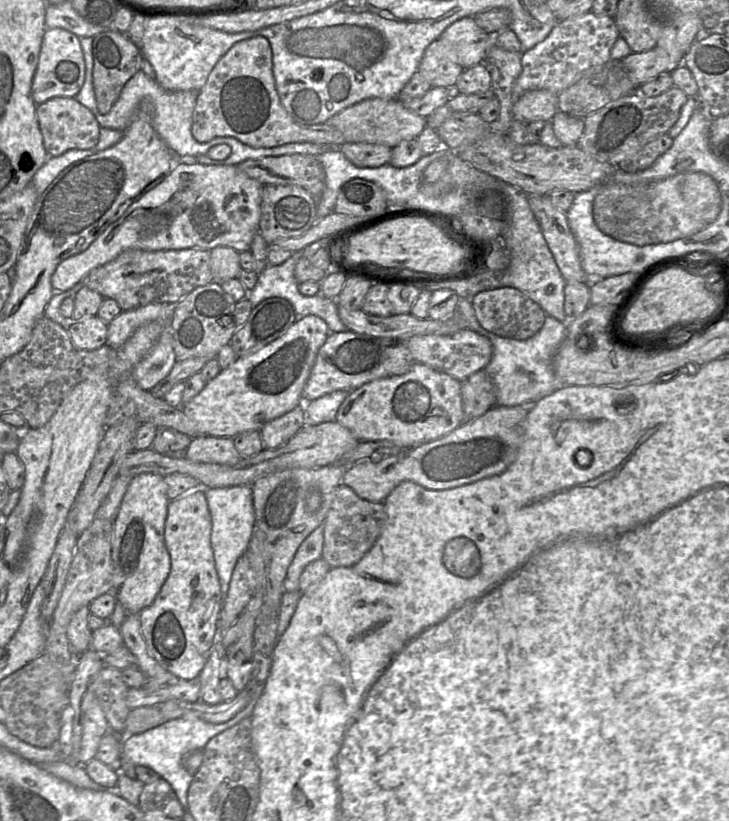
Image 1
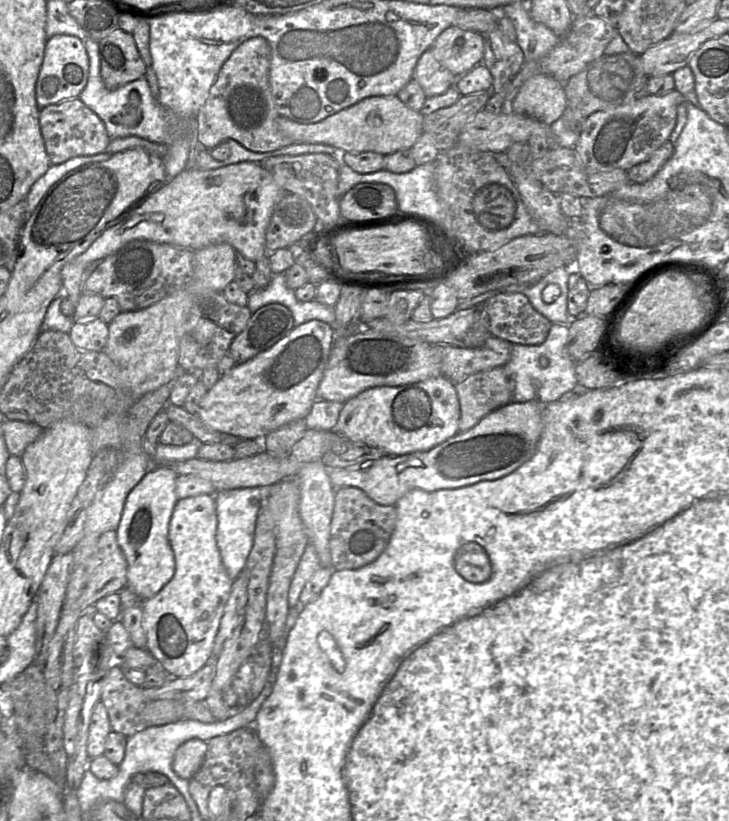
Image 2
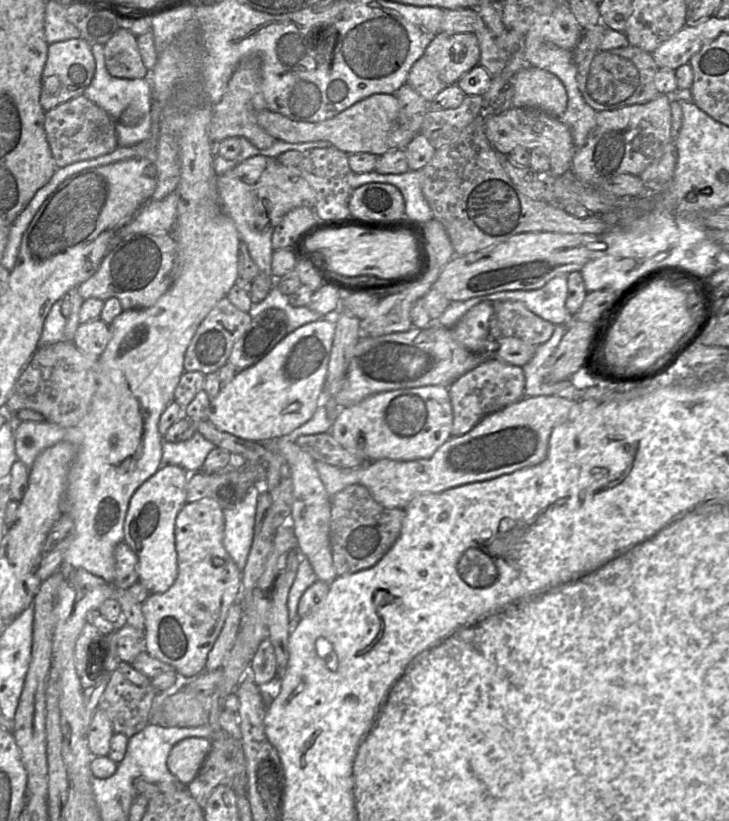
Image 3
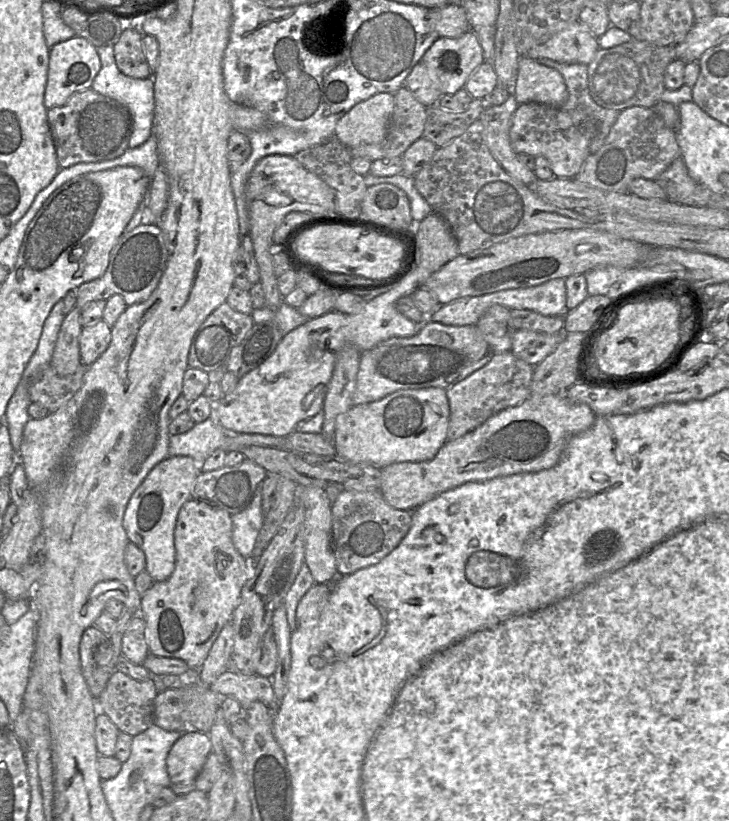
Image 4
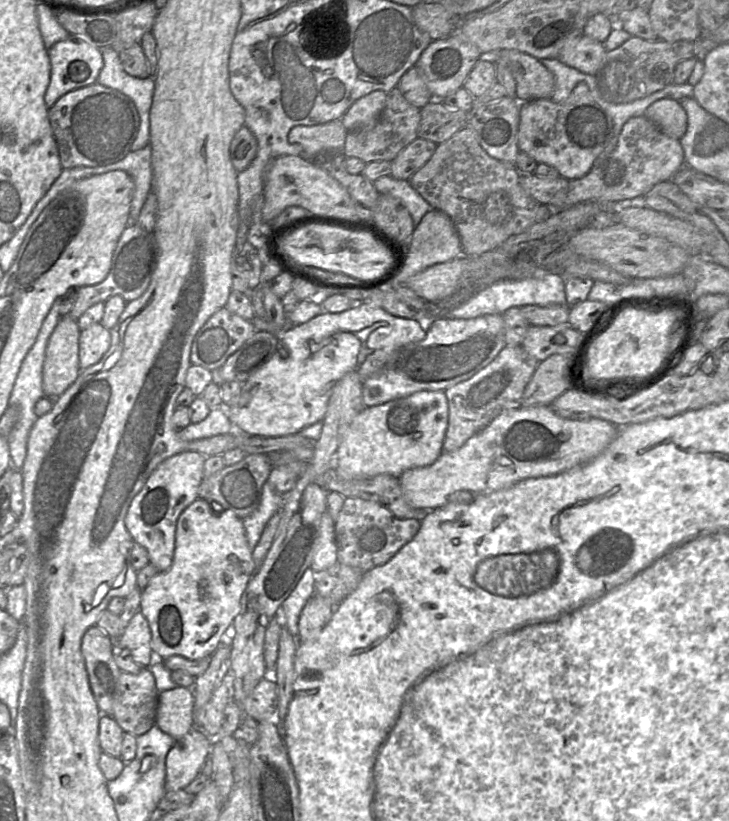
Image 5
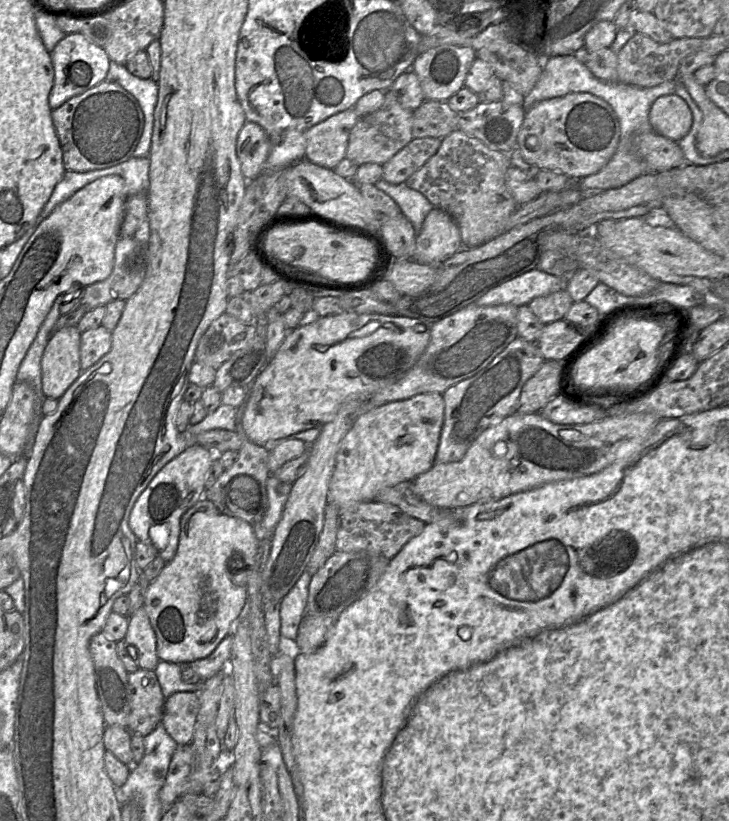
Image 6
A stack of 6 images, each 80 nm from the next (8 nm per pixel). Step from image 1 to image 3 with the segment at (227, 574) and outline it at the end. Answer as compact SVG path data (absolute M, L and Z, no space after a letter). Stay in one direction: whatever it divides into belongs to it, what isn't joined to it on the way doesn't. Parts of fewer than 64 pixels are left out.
M256 483L250 487L240 503L224 509L223 544L242 572L253 543L258 499L263 490L260 484Z

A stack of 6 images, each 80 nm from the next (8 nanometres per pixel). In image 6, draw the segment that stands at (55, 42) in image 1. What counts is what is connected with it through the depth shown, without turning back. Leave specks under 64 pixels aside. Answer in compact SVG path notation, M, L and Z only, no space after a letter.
M80 33L66 34L50 53L54 71L53 86L48 96L51 109L56 109L70 98L82 94L106 80L110 59L103 47L90 42Z

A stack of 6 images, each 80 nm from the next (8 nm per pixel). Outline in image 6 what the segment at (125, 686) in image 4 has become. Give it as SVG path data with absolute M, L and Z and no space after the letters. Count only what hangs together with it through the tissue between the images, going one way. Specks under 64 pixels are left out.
M139 668L133 673L128 673L130 714L127 729L131 733L146 736L161 722L165 698L162 695L160 684L154 670Z

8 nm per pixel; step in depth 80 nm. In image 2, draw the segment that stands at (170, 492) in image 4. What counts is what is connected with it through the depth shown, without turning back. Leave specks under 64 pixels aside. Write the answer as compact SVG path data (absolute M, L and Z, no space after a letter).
M157 467L148 472L129 493L117 529L118 544L127 560L127 587L142 600L155 596L175 574L175 556L169 542L168 532L174 507L179 500L176 494L177 477L178 474L170 467Z

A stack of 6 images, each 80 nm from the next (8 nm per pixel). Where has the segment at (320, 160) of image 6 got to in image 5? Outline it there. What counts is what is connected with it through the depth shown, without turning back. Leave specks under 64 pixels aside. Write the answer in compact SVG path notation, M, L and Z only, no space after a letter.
M338 119L314 126L295 126L288 140L291 144L300 144L305 157L313 159L320 152L343 152L347 133Z

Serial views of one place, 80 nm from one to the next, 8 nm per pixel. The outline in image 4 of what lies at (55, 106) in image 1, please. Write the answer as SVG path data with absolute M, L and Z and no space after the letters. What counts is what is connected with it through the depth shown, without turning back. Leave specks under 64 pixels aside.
M91 88L73 94L61 106L48 109L47 119L60 168L78 163L112 160L129 148L133 131L133 119L129 109Z

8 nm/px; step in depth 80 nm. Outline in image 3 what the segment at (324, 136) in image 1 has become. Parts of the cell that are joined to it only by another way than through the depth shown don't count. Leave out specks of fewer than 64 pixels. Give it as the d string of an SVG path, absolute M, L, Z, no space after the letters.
M257 54L244 56L228 82L221 100L213 106L209 137L214 144L229 137L242 137L259 149L270 148L276 139L265 132L257 122L260 111L267 109L261 89L262 59Z

